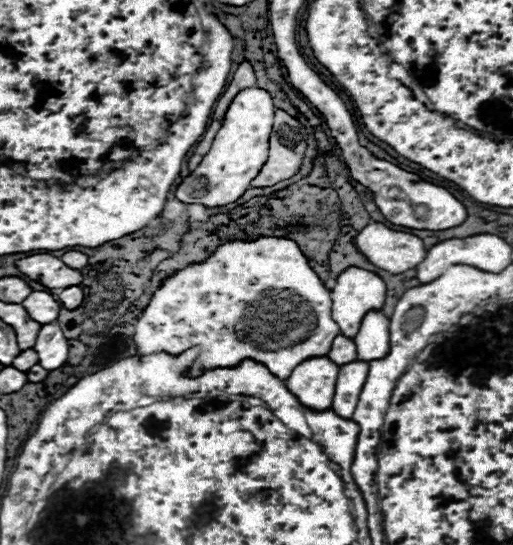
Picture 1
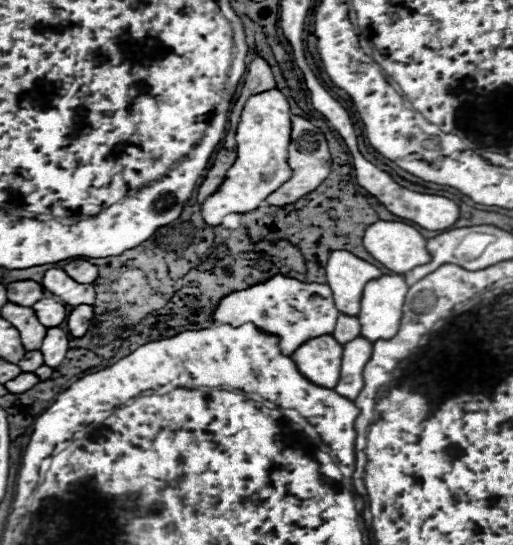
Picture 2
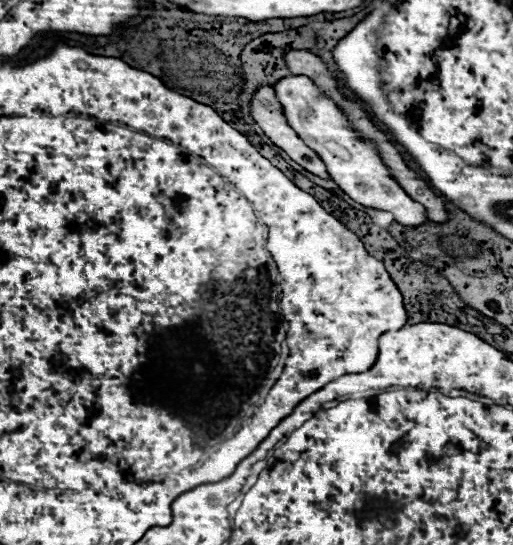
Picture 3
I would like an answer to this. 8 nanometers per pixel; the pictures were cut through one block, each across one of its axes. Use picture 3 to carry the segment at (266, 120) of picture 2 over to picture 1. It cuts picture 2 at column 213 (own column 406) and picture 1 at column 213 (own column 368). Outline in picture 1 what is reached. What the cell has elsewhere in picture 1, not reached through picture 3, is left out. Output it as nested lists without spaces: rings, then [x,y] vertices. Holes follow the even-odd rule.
[[[246,88],[244,92],[238,92],[236,100],[232,100],[226,112],[224,124],[216,134],[208,156],[200,162],[200,168],[196,168],[196,172],[184,178],[184,182],[176,188],[176,198],[186,204],[204,204],[208,208],[236,202],[250,188],[250,182],[254,176],[258,176],[268,158],[272,124],[274,102],[268,92],[260,88]]]

